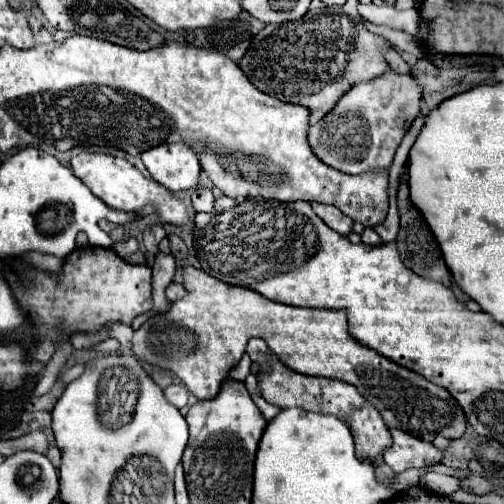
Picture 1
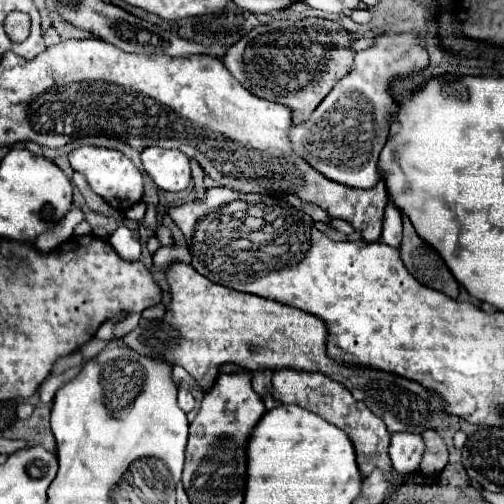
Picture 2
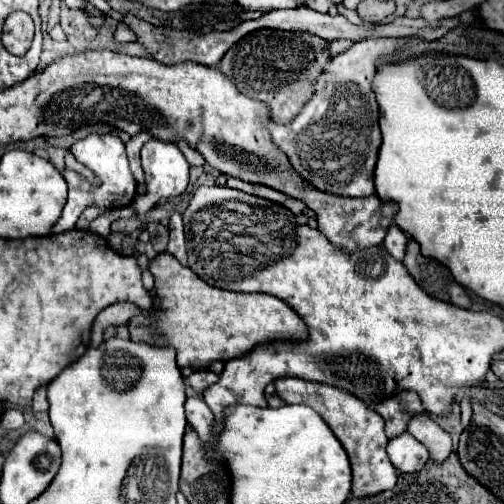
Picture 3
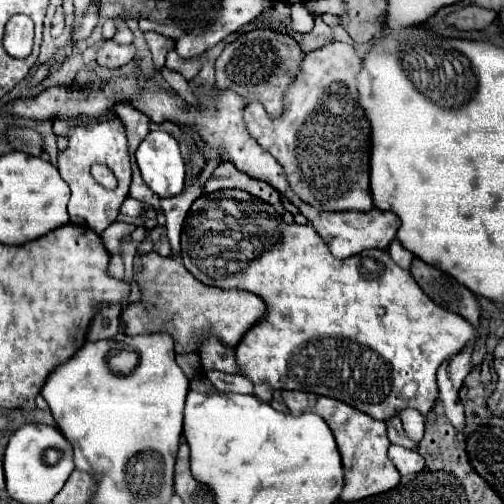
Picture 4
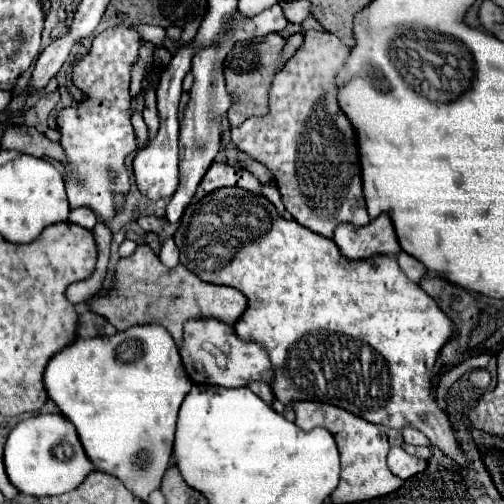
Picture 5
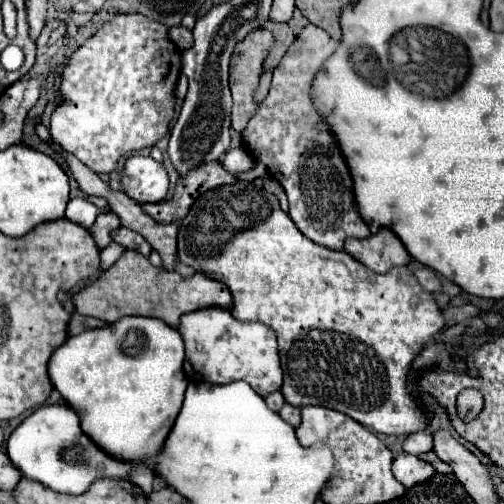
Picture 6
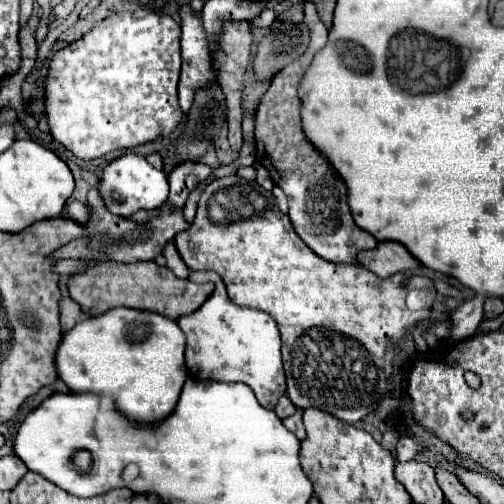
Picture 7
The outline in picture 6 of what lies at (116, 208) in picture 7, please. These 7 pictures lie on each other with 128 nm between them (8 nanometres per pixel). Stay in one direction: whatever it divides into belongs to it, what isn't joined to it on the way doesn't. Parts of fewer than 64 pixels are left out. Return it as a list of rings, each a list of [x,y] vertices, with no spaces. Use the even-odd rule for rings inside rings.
[[[130,156],[120,172],[120,184],[126,196],[138,204],[162,202],[168,194],[170,180],[162,164],[150,156]]]

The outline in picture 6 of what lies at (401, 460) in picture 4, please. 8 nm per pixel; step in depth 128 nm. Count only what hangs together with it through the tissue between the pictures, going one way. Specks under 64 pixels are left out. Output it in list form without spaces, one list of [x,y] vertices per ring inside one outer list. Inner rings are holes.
[[[398,454],[392,462],[392,474],[396,476],[398,482],[402,482],[408,490],[416,484],[422,484],[424,480],[430,480],[434,476],[434,466],[428,462],[420,460],[418,456],[412,454]]]

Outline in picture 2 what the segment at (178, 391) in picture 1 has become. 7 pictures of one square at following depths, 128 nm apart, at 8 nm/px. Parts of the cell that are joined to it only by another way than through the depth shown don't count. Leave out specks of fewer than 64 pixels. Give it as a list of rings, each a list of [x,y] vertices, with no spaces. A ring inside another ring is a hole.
[[[180,388],[180,392],[178,392],[178,404],[180,404],[180,408],[184,410],[184,412],[190,412],[190,410],[194,410],[194,398],[192,398],[192,394],[190,394],[190,390],[188,388]]]

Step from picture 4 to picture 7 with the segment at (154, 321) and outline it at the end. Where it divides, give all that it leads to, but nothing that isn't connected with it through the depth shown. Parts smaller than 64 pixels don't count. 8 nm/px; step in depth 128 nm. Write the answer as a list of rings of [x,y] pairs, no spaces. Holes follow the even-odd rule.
[[[88,262],[84,272],[76,272],[68,280],[70,298],[76,300],[88,316],[98,316],[108,308],[128,306],[138,310],[152,310],[164,314],[166,318],[178,320],[184,314],[192,314],[198,310],[204,300],[212,294],[214,284],[194,284],[190,280],[180,280],[174,276],[172,270],[158,266],[156,262],[134,262],[134,264],[120,264],[120,262]]]

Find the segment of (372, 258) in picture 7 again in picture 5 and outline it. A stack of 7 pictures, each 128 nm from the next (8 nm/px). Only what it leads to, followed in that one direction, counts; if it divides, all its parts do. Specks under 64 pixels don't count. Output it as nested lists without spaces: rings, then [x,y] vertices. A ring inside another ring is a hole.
[[[380,214],[364,228],[342,224],[334,232],[334,242],[338,244],[340,252],[352,260],[370,258],[374,254],[396,256],[402,250],[394,226],[386,214]]]

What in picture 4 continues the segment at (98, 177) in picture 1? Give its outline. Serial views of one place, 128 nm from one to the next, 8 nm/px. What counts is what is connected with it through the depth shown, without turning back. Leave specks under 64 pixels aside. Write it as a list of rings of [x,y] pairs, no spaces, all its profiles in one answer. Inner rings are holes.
[[[116,116],[114,120],[102,120],[88,126],[72,126],[68,132],[68,148],[58,152],[58,170],[64,182],[72,190],[72,196],[68,202],[68,214],[88,220],[88,226],[96,234],[102,234],[112,222],[116,222],[120,206],[126,200],[128,188],[130,188],[132,170],[130,170],[130,158],[128,158],[128,138],[126,138],[126,128],[122,120]],[[96,162],[106,164],[114,172],[114,176],[118,178],[116,190],[106,190],[104,186],[92,180],[90,166]]]

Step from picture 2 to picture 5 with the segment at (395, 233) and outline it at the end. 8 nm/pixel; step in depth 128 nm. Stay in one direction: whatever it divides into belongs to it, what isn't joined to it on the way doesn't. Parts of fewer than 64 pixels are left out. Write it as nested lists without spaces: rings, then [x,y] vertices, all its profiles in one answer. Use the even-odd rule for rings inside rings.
[[[400,252],[396,260],[398,260],[400,268],[406,272],[406,276],[408,276],[410,280],[414,280],[416,284],[428,276],[428,270],[424,268],[424,264],[422,264],[422,262],[418,262],[416,258],[412,258],[410,254],[406,254],[406,252]]]

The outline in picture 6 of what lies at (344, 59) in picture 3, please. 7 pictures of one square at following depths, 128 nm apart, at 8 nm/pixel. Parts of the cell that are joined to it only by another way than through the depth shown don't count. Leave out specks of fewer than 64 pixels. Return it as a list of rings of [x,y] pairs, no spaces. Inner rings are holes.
[[[306,24],[302,28],[302,32],[296,36],[294,44],[288,48],[288,52],[284,54],[282,62],[274,68],[272,74],[272,86],[270,86],[270,94],[266,96],[266,100],[258,106],[256,114],[252,116],[252,120],[248,122],[246,130],[242,132],[242,140],[246,142],[248,150],[252,152],[252,156],[266,164],[270,174],[276,174],[276,180],[282,184],[282,188],[286,190],[286,196],[290,200],[290,218],[294,220],[296,228],[310,238],[312,242],[326,246],[330,250],[342,250],[344,242],[348,238],[368,238],[370,230],[368,226],[362,222],[356,204],[354,204],[354,194],[352,194],[352,176],[348,172],[346,160],[340,154],[340,148],[336,146],[334,136],[328,130],[328,124],[318,116],[318,112],[312,108],[312,98],[310,98],[310,84],[314,80],[316,70],[322,68],[324,60],[336,50],[336,40],[332,40],[322,28],[314,26],[314,24]]]

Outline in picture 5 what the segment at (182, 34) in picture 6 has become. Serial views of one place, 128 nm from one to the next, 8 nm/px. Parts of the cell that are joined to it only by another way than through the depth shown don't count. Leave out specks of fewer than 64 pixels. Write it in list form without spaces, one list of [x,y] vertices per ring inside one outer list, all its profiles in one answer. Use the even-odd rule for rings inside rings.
[[[134,26],[134,28],[144,36],[144,40],[152,42],[154,48],[160,48],[160,44],[164,44],[166,40],[166,30],[160,26]]]

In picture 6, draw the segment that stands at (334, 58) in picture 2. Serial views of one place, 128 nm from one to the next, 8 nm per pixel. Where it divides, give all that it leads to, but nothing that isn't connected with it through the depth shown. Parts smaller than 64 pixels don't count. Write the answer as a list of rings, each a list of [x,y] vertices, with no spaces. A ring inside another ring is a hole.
[[[252,30],[248,32],[248,36],[236,44],[234,52],[232,52],[232,60],[230,60],[230,90],[232,90],[232,98],[234,98],[234,106],[232,106],[232,128],[236,132],[242,132],[248,124],[248,120],[254,116],[256,112],[256,104],[254,104],[254,90],[258,88],[258,80],[260,80],[260,68],[264,58],[268,56],[270,48],[274,46],[274,38],[268,30]]]

